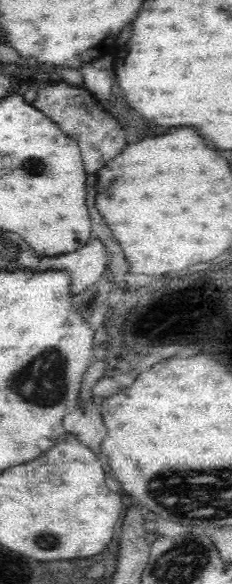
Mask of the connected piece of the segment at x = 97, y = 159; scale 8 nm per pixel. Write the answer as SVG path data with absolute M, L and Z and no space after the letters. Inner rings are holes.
M68 83L46 85L38 91L34 107L38 107L42 113L46 113L54 123L58 123L58 127L66 135L70 135L78 143L80 151L82 151L86 173L100 171L110 159L116 159L126 145L124 131L122 131L119 121L116 121L112 114L106 113L86 89L72 87Z

